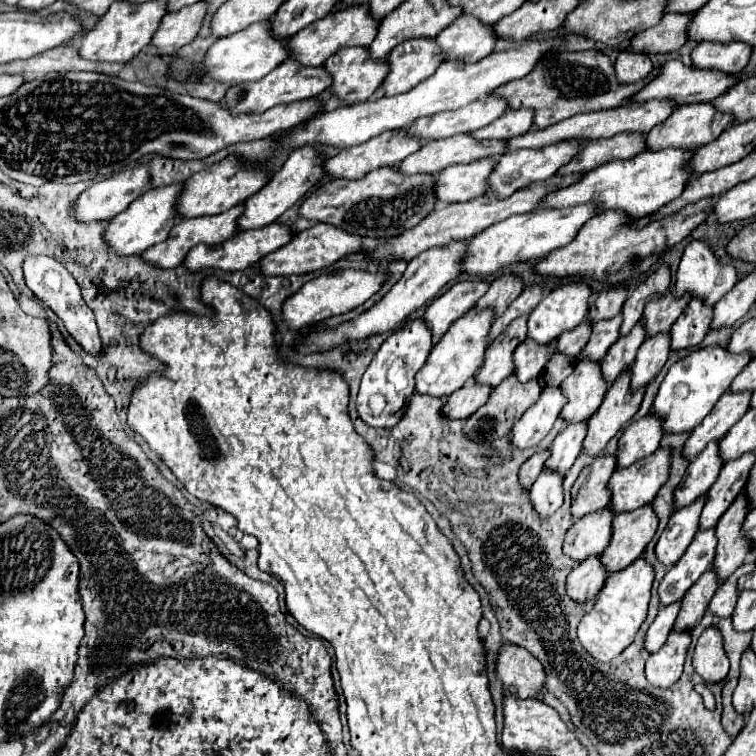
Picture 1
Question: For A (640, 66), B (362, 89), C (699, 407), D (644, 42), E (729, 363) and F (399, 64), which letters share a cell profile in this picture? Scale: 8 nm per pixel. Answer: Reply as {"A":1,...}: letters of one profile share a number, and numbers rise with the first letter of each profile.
{"A":1,"B":2,"C":3,"D":4,"E":3,"F":5}

